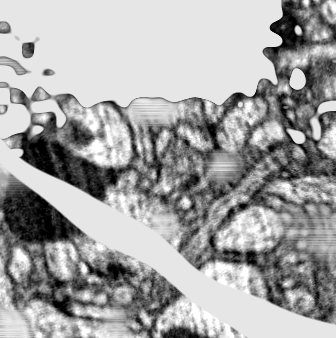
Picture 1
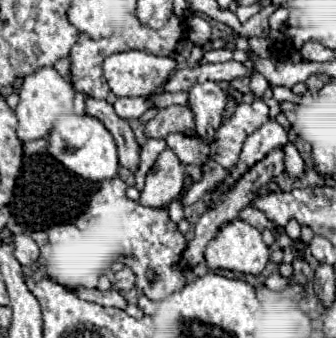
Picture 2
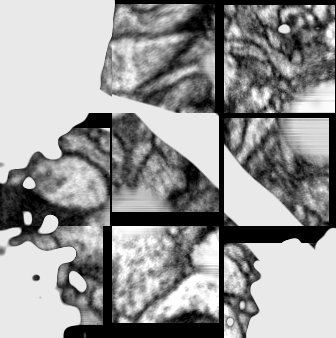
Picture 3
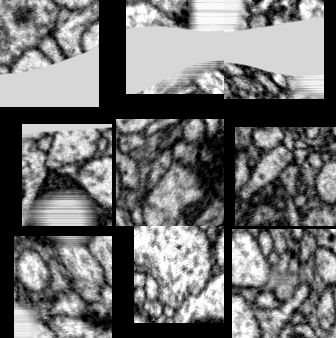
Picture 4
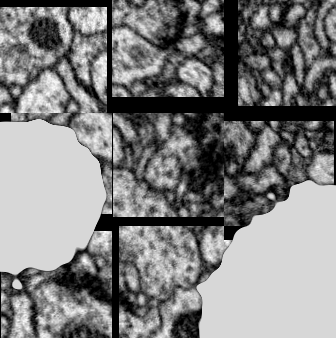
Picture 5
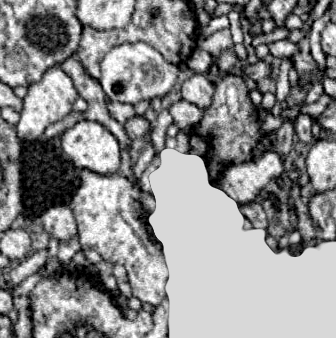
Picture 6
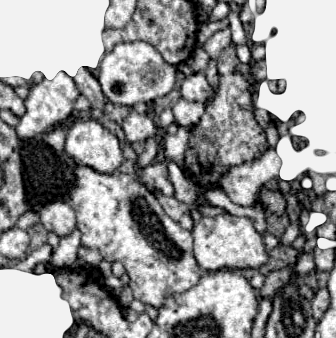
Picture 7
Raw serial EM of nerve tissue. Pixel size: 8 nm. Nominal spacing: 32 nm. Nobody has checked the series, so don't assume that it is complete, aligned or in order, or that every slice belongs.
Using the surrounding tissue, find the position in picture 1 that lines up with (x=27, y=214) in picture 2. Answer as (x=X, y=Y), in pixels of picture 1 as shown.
(x=22, y=218)

